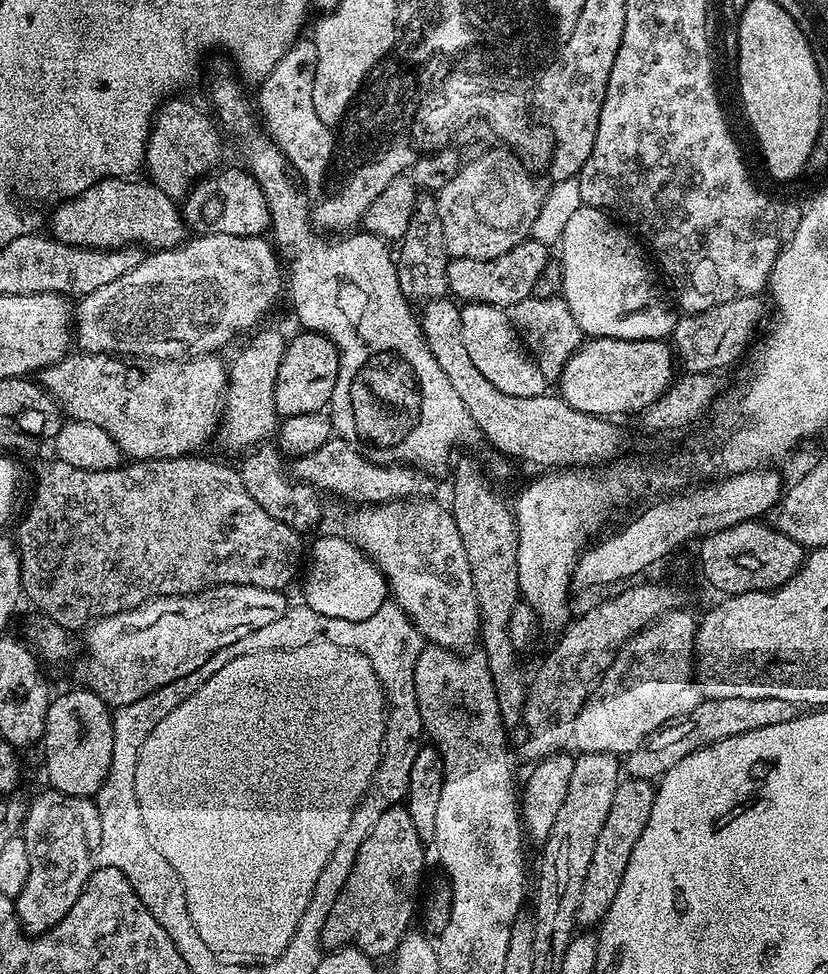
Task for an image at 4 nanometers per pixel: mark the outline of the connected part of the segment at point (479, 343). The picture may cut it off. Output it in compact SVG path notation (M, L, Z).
M493 308L469 311L464 318L462 339L466 341L466 350L470 353L470 362L474 362L474 370L482 374L482 382L486 382L490 390L499 390L502 394L514 394L514 398L545 395L544 377L540 375L533 361L526 355L525 349L518 343L512 321L505 313L495 312Z

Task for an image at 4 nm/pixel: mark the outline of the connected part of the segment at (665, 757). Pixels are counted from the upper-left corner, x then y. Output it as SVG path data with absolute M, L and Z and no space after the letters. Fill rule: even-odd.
M782 698L701 699L700 704L690 710L690 714L671 720L642 738L642 742L638 742L638 746L634 746L634 750L627 753L622 768L631 779L655 781L664 776L670 766L686 758L686 754L694 754L694 750L702 750L734 734L746 734L750 730L762 730L762 726L778 726L778 722L790 722L797 714L797 704L786 702Z

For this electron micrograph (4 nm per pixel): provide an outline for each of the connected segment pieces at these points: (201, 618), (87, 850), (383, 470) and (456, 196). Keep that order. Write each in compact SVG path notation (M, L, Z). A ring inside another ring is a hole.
M218 585L202 589L201 592L196 592L192 595L154 597L134 609L122 610L120 613L94 619L87 625L86 631L83 633L83 635L85 634L84 644L88 647L88 653L85 654L84 661L80 664L79 683L94 694L98 694L98 698L105 700L109 709L112 710L126 706L130 702L138 702L138 698L146 698L146 694L150 694L154 690L174 682L176 679L186 678L192 671L198 670L216 651L238 642L238 638L245 638L247 635L254 634L254 630L262 630L262 626L270 626L270 622L275 622L277 618L282 618L284 611L290 607L290 600L287 600L284 595L283 591L260 589L258 586L252 585Z
M47 791L30 800L22 829L26 854L30 854L30 878L26 878L26 886L22 886L14 903L18 922L30 936L49 932L70 914L70 906L78 902L85 882L94 871L94 857L102 834L95 799Z
M331 438L313 453L294 460L294 476L301 484L309 484L321 494L333 492L344 500L358 500L359 505L384 504L388 500L411 500L433 495L436 484L429 473L409 468L406 464L375 464L345 440Z
M507 142L492 144L488 149L477 151L474 156L458 170L454 179L443 185L444 201L444 243L453 256L493 260L504 258L518 250L518 246L529 243L534 236L534 225L542 212L546 188L540 185L541 178L516 156L515 150Z

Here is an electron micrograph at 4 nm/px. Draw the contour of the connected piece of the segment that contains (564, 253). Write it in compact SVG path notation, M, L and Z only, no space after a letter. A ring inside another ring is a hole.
M585 202L578 210L574 210L574 214L570 214L566 226L562 226L562 238L558 245L558 298L564 303L566 310L570 310L570 318L574 318L574 326L578 326L585 341L621 344L627 340L658 340L667 337L675 328L678 309L666 291L665 281L658 275L646 252L644 257L643 250L632 241L633 233L623 223L615 224L608 216L611 215L605 209Z

